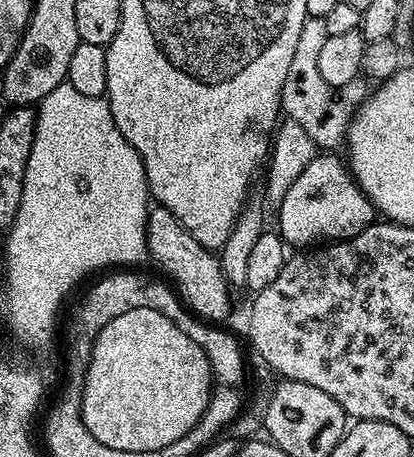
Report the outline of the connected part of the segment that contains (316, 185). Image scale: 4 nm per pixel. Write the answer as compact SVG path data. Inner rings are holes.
M318 153L284 194L276 211L276 230L282 240L294 249L310 249L339 239L351 239L376 219L370 198L359 189L349 166L343 160L341 163L334 153Z

